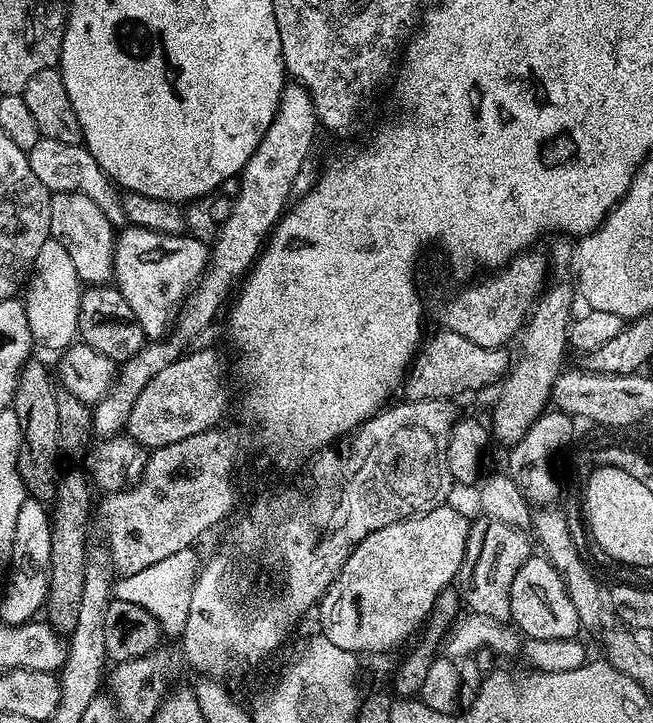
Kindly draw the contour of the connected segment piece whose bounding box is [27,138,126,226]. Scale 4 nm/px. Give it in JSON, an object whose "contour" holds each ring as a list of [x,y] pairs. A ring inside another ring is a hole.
{"contour":[[[42,138],[27,153],[30,170],[34,170],[38,182],[42,182],[42,186],[46,186],[49,192],[86,194],[86,198],[90,198],[90,202],[94,202],[94,206],[98,206],[98,210],[102,210],[102,214],[106,214],[106,218],[114,226],[125,223],[126,217],[121,195],[116,194],[115,185],[100,169],[98,162],[89,154],[83,143],[54,142]]]}

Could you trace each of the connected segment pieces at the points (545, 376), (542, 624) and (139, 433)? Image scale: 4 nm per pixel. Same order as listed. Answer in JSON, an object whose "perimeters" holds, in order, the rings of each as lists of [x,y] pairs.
{"perimeters":[[[[556,284],[547,289],[536,301],[523,328],[518,333],[520,357],[515,357],[506,379],[504,389],[496,402],[496,409],[492,412],[490,432],[505,446],[517,444],[524,437],[526,430],[530,430],[532,423],[544,415],[552,398],[552,387],[562,371],[565,352],[569,349],[568,325],[573,319],[572,292],[564,284]]],[[[543,554],[529,556],[522,570],[518,570],[514,583],[510,585],[510,614],[511,623],[529,640],[570,640],[579,637],[579,632],[582,632],[578,610],[574,610],[570,602],[563,577]]],[[[212,348],[191,352],[170,362],[166,370],[154,374],[154,378],[146,382],[146,390],[138,394],[138,402],[134,402],[128,415],[126,432],[141,449],[170,446],[174,442],[182,442],[182,438],[202,434],[221,423],[220,419],[228,408],[228,380],[224,377],[224,360]]]]}

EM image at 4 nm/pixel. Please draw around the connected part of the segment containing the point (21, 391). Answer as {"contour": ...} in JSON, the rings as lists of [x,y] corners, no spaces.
{"contour":[[[30,358],[19,374],[18,386],[12,399],[12,411],[17,414],[19,424],[23,426],[22,443],[19,446],[19,474],[23,479],[27,493],[40,503],[53,501],[56,496],[56,462],[60,459],[60,427],[58,426],[58,406],[54,380],[47,368],[37,358]]]}

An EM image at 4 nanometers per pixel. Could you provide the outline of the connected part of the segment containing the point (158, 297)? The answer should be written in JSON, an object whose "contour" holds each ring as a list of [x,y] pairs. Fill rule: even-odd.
{"contour":[[[128,226],[124,233],[116,236],[116,249],[112,274],[115,287],[119,288],[122,298],[126,298],[130,310],[134,310],[134,318],[142,326],[145,337],[160,338],[165,335],[164,327],[173,323],[178,309],[184,303],[185,296],[192,291],[200,280],[200,275],[208,267],[210,255],[209,245],[198,242],[193,236],[187,234],[166,234],[149,228]]]}

